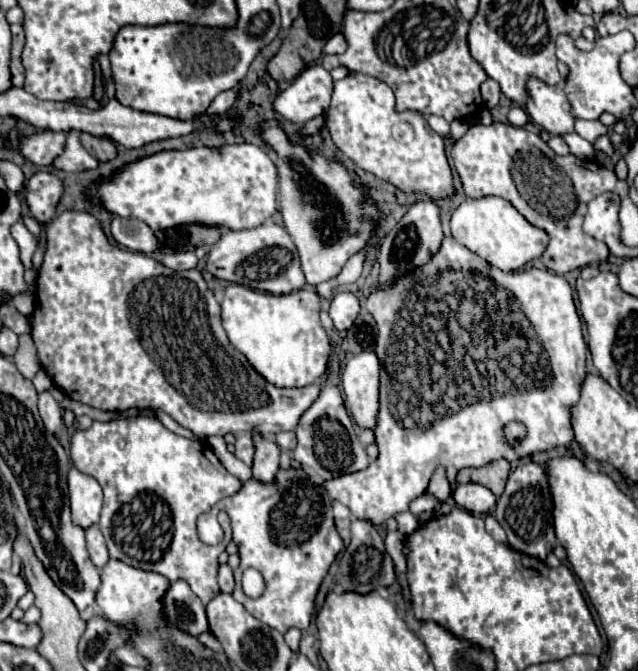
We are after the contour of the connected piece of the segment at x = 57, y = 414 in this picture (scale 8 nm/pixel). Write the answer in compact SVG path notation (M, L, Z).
M50 392L38 394L38 410L40 410L40 416L42 416L42 422L44 422L46 430L50 434L60 434L60 430L64 428L62 408L58 406L58 402L52 398Z

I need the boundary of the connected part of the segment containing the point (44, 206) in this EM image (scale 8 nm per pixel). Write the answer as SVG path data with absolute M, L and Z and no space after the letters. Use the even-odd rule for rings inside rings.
M36 172L24 184L26 204L30 208L30 214L40 224L48 224L52 220L62 194L64 194L64 186L60 178L56 178L50 172Z

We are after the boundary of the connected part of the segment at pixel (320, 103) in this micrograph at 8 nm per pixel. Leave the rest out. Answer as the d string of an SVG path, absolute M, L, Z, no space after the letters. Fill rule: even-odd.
M320 64L308 66L272 102L274 112L292 124L304 124L326 112L332 96L332 76Z

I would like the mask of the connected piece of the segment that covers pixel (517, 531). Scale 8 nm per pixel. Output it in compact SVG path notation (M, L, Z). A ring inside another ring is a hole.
M524 462L520 464L510 476L504 494L496 502L494 516L498 524L504 528L508 536L508 544L512 550L520 554L528 554L532 558L544 560L558 544L554 534L554 522L552 522L552 494L548 486L548 472L538 462Z

